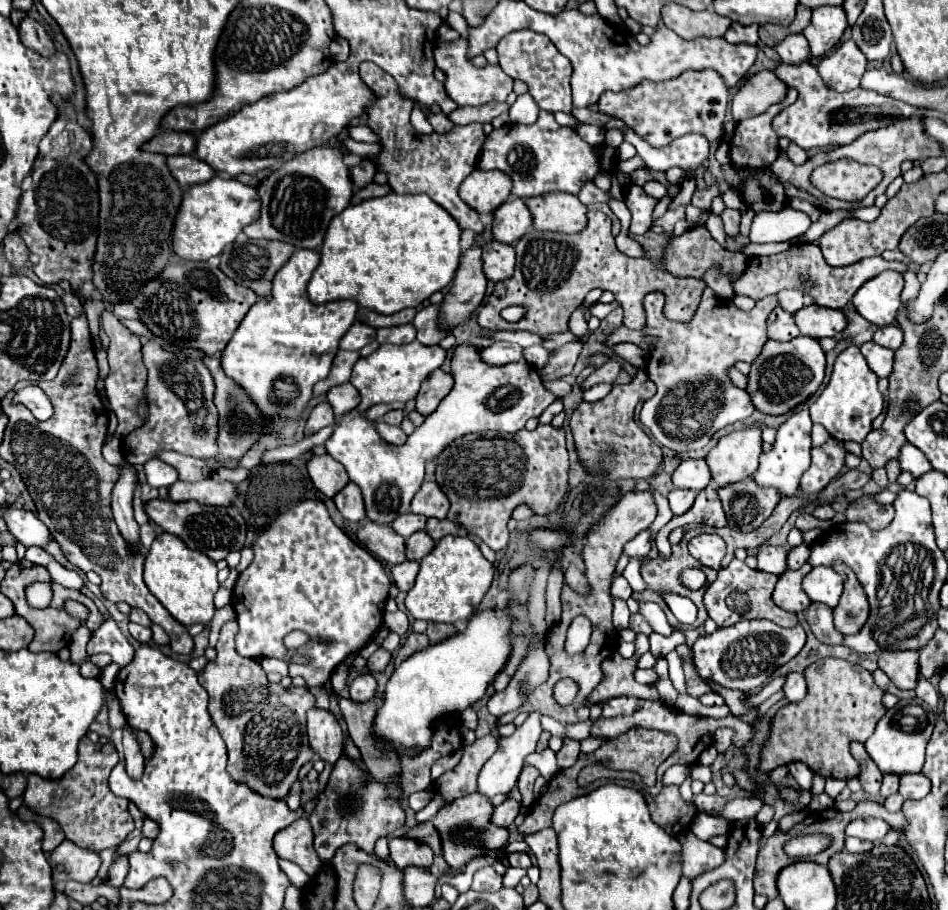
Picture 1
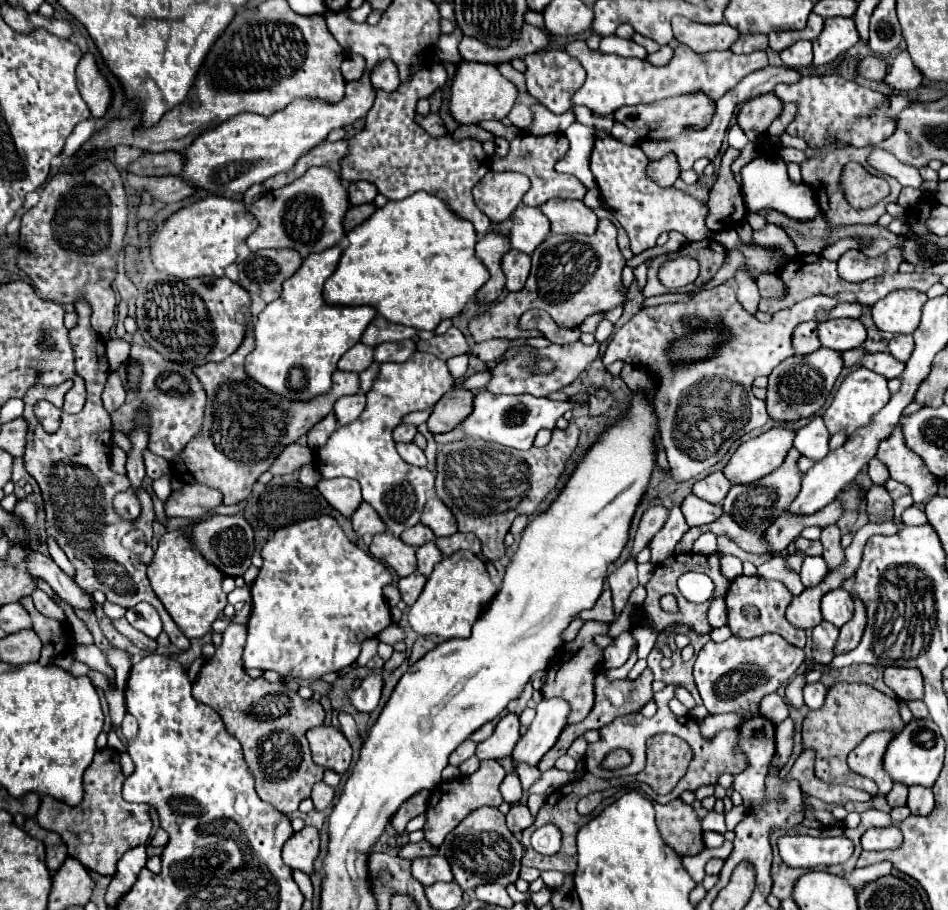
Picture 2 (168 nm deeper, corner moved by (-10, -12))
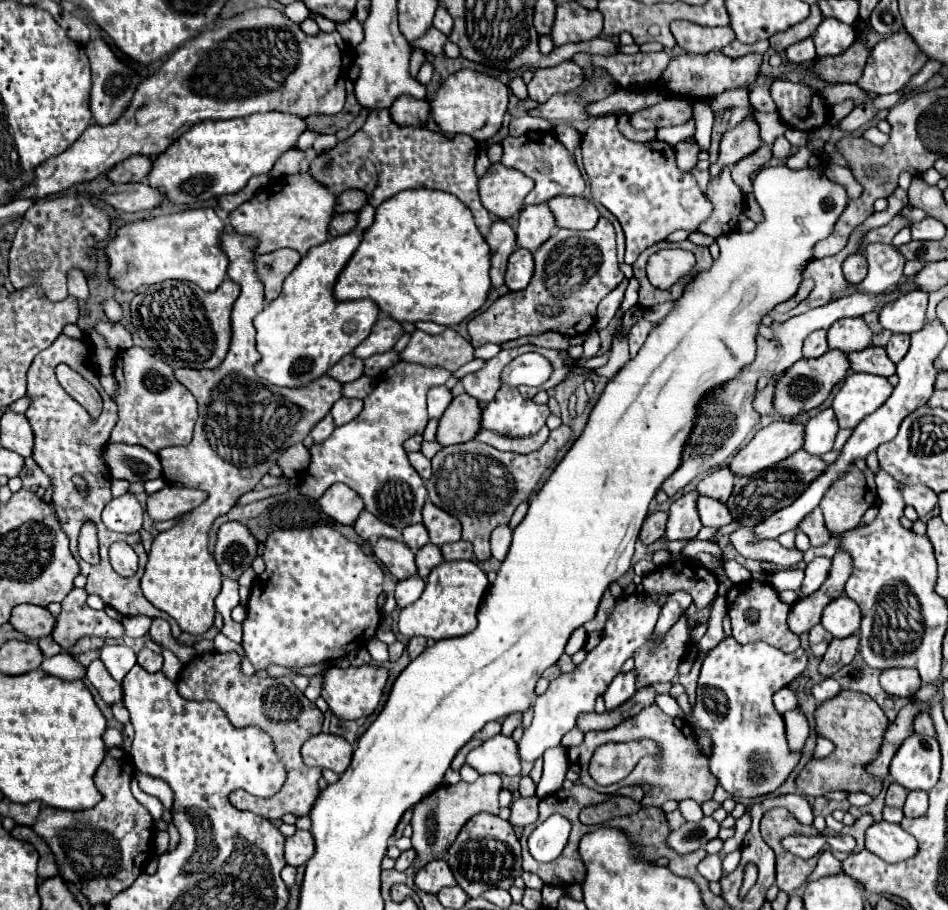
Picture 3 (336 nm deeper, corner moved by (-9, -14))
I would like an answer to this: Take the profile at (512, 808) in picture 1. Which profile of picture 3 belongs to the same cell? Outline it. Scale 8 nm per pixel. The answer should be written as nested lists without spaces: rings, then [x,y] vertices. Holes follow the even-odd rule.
[[[531,796],[531,798],[517,798],[511,804],[511,824],[513,826],[527,826],[533,824],[537,820],[537,804],[539,798]]]

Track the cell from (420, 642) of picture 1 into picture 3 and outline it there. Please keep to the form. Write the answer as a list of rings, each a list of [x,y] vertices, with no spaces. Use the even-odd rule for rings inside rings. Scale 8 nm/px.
[[[411,638],[409,644],[407,644],[407,652],[409,652],[409,658],[415,660],[423,650],[425,650],[425,642],[427,638]]]

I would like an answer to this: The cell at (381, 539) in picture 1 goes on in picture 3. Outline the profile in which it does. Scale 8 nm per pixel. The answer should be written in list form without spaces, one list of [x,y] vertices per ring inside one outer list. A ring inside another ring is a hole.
[[[379,538],[377,544],[373,546],[373,554],[381,560],[381,564],[397,578],[411,578],[417,574],[415,566],[415,554],[411,548],[407,548],[405,542],[401,540],[391,540],[391,538]]]

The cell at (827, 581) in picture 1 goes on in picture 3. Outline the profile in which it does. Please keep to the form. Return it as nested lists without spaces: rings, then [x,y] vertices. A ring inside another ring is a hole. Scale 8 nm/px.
[[[843,594],[827,604],[821,624],[833,638],[853,636],[859,632],[861,626],[861,610],[851,598]]]

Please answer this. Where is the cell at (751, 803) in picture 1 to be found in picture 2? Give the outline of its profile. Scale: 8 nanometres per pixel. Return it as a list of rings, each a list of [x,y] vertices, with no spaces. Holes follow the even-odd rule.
[[[710,810],[710,812],[708,812],[708,816],[702,820],[702,828],[704,828],[704,830],[714,830],[714,832],[720,832],[720,834],[724,834],[724,832],[726,832],[724,814]]]

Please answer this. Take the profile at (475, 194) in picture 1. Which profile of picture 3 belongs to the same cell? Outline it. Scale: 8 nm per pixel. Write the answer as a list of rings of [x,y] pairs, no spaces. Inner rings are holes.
[[[491,164],[487,174],[479,180],[479,194],[483,206],[501,220],[509,220],[521,212],[525,196],[533,190],[533,180],[515,168]]]

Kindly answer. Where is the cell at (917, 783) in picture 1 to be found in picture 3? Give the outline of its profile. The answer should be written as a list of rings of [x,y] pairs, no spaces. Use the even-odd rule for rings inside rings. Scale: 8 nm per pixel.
[[[913,790],[907,794],[907,802],[903,806],[903,812],[907,818],[919,818],[927,812],[927,792],[925,790]]]

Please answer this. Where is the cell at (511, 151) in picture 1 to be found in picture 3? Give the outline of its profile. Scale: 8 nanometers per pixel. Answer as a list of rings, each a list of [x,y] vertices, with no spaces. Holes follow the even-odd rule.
[[[523,134],[517,138],[507,136],[501,142],[501,146],[503,146],[501,164],[521,170],[525,176],[529,176],[535,182],[535,188],[525,198],[525,204],[543,204],[561,194],[563,196],[581,196],[583,194],[585,180],[573,160],[573,154],[561,142],[557,142],[557,138],[553,134],[543,134],[539,138],[533,138],[529,134]]]

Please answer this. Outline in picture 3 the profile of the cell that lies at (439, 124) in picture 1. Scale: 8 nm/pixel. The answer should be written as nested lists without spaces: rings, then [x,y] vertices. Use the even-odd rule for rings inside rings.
[[[401,94],[391,104],[389,110],[391,110],[391,118],[403,126],[425,126],[427,118],[429,118],[427,100],[417,100],[409,94]]]

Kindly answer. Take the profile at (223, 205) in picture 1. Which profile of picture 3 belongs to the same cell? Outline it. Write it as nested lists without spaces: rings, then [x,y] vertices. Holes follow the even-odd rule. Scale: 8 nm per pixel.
[[[197,208],[149,220],[127,222],[105,246],[109,278],[115,288],[123,292],[135,292],[139,286],[151,286],[169,278],[195,282],[205,292],[213,292],[225,280],[229,264],[219,246],[223,232],[225,222],[213,212],[213,208]]]

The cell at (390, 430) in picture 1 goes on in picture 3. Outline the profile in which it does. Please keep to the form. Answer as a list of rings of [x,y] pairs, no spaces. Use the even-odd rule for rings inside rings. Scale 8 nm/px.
[[[411,452],[409,454],[409,462],[411,462],[411,466],[417,470],[417,474],[423,480],[427,480],[431,476],[431,460],[427,460],[421,452]]]

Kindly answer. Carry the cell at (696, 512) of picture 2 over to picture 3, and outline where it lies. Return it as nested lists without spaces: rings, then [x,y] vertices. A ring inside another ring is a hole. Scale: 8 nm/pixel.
[[[699,496],[699,500],[697,500],[697,510],[699,510],[699,516],[701,516],[703,526],[721,528],[721,526],[725,526],[725,524],[729,524],[729,522],[733,520],[729,508],[727,508],[723,502],[715,500],[715,498]]]

